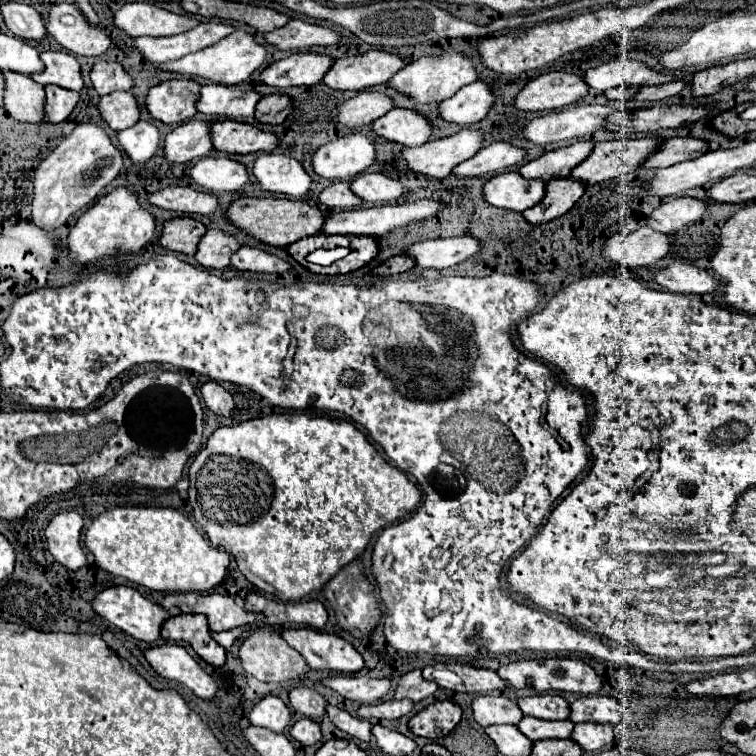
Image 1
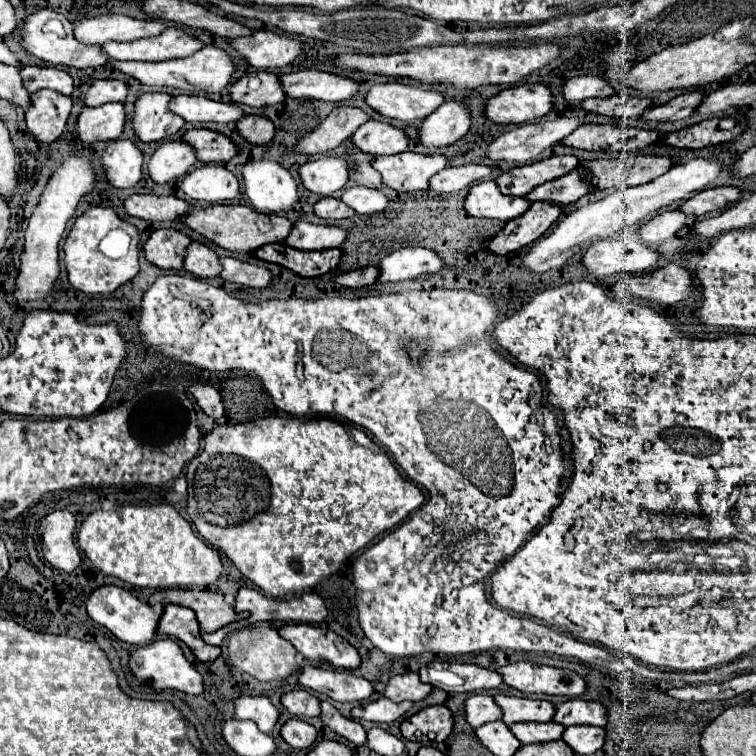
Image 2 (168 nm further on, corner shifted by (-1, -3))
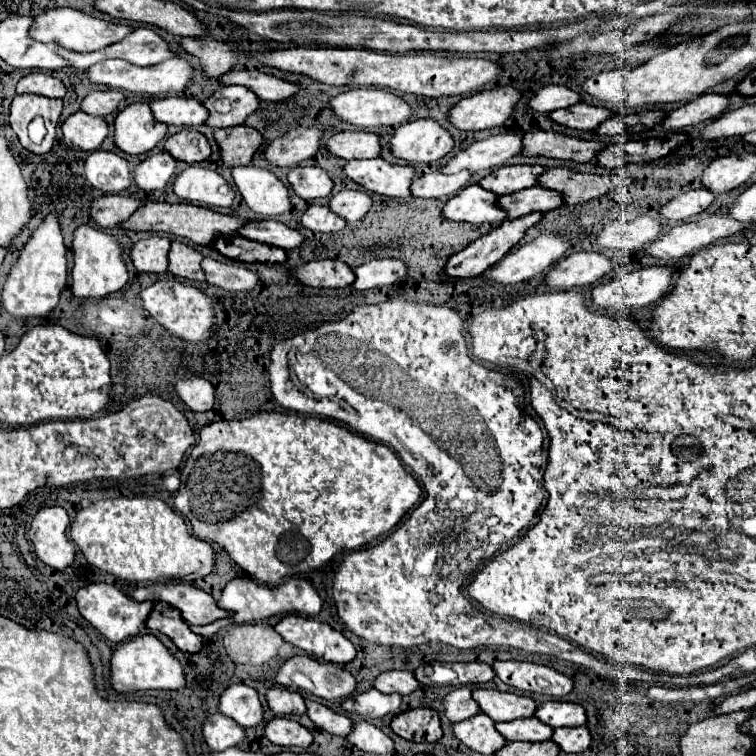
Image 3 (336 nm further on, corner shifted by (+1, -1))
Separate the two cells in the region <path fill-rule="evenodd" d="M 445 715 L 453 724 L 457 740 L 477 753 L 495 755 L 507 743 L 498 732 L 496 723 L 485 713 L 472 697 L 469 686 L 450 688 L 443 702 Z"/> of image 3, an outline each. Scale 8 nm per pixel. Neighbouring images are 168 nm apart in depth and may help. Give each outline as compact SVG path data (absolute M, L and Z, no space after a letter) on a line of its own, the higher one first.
M469 686L450 688L448 695L444 697L443 705L445 715L449 721L452 721L452 724L471 719L481 712L480 706L472 697L472 690Z
M481 712L466 721L453 723L453 733L465 747L481 754L495 755L507 743L493 719Z

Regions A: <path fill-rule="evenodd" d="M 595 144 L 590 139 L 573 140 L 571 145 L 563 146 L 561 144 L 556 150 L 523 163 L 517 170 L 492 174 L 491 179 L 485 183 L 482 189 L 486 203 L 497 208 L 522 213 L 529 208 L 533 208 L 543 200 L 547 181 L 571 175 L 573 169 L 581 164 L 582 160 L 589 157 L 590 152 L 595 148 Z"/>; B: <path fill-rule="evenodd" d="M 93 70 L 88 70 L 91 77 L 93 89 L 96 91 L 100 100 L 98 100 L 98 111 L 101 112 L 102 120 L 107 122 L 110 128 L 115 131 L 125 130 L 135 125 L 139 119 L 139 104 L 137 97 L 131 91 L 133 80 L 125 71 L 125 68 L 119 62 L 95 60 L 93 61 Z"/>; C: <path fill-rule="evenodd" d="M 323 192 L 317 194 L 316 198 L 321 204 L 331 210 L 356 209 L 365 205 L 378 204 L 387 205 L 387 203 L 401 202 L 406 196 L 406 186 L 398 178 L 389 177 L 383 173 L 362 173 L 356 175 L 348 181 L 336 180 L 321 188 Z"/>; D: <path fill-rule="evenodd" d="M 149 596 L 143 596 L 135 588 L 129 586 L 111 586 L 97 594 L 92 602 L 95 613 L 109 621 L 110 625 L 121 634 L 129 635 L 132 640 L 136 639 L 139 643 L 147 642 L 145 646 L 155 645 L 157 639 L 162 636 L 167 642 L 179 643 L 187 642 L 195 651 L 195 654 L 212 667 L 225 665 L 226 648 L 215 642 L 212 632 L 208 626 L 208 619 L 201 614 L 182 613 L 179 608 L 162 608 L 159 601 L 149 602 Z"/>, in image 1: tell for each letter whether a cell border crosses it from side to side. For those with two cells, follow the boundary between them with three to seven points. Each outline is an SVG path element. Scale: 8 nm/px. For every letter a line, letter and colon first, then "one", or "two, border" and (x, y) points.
A: two, border (516, 170), (527, 179), (539, 178), (546, 182)
B: two, border (130, 89), (115, 90), (101, 97)
C: two, border (349, 180), (350, 189), (365, 204)
D: two, border (182, 613), (169, 617), (162, 624), (161, 635)

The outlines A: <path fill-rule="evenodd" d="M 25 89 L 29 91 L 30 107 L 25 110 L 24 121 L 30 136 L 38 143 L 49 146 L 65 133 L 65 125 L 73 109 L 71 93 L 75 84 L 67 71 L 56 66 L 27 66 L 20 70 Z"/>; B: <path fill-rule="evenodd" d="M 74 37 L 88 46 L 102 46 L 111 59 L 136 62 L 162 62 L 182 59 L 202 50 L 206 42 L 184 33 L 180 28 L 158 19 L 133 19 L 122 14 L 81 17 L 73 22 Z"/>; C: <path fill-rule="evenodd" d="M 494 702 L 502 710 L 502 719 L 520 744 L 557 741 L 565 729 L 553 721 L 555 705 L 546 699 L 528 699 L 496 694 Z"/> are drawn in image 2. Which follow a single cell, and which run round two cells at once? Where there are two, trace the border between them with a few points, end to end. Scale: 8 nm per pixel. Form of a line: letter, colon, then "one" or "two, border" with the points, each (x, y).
A: two, border (30, 93), (42, 88), (50, 88), (70, 96)
B: two, border (168, 23), (159, 34), (153, 36), (128, 41), (109, 40), (100, 45)
C: two, border (552, 720), (545, 722), (519, 721), (509, 726)

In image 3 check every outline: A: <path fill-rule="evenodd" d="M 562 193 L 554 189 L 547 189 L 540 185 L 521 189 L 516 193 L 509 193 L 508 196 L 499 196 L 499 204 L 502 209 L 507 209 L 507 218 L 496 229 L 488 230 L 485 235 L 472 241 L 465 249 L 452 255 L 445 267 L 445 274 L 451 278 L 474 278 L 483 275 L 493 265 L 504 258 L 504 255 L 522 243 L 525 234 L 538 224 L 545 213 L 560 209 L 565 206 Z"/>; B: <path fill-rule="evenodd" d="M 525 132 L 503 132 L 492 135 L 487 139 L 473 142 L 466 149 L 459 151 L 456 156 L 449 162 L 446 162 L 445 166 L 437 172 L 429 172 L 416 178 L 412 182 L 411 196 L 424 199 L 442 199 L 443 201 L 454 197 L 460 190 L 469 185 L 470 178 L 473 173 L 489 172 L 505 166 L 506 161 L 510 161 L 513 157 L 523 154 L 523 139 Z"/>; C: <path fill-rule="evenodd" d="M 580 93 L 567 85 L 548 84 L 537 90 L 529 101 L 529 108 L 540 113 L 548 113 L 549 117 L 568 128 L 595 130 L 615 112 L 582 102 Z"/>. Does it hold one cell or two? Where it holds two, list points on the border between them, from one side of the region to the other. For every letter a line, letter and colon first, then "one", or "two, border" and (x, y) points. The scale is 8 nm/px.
A: two, border (544, 214), (540, 211), (532, 211), (515, 218), (507, 218)
B: two, border (440, 171), (453, 173), (466, 168), (473, 172)
C: two, border (581, 102), (563, 108), (556, 108), (549, 114)

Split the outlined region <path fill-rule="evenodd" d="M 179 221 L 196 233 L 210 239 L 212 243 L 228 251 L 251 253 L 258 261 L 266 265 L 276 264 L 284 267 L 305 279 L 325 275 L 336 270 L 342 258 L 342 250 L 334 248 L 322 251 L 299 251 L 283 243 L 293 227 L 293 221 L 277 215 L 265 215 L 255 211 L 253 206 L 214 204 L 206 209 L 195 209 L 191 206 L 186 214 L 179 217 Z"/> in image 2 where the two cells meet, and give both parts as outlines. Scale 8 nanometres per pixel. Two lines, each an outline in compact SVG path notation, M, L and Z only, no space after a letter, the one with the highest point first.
M248 203L244 205L214 204L206 209L195 209L191 206L186 214L179 217L179 221L192 231L196 231L208 240L210 239L218 247L239 253L251 253L270 243L283 242L293 227L293 221L290 218L280 216L280 214L265 215L259 213Z
M283 242L270 243L251 252L266 265L276 264L305 279L325 275L336 270L342 258L342 250L334 248L322 251L299 251Z

